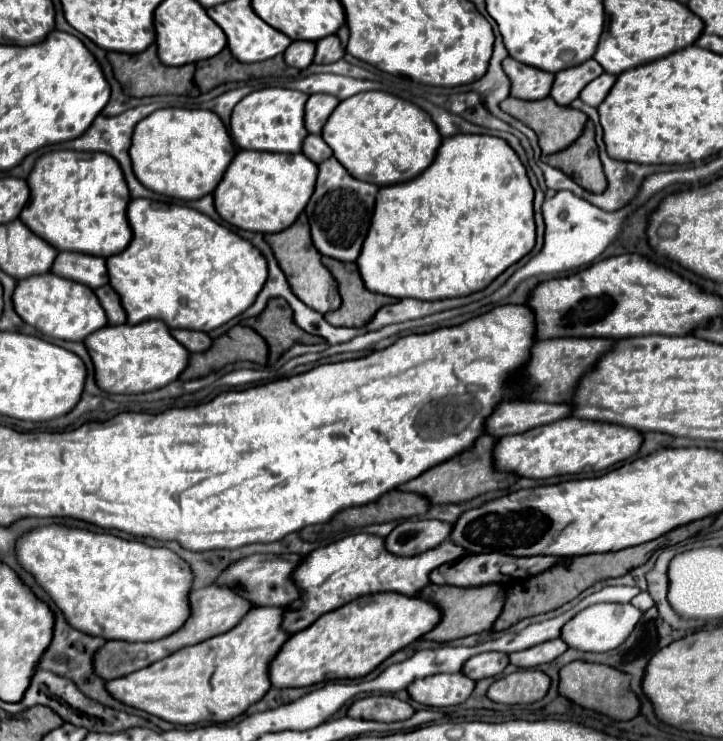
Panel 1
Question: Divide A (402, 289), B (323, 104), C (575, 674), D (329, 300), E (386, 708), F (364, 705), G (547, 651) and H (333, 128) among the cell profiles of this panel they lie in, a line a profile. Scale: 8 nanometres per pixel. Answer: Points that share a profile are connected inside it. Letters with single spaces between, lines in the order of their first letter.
A
B
C
D
E F
G
H

